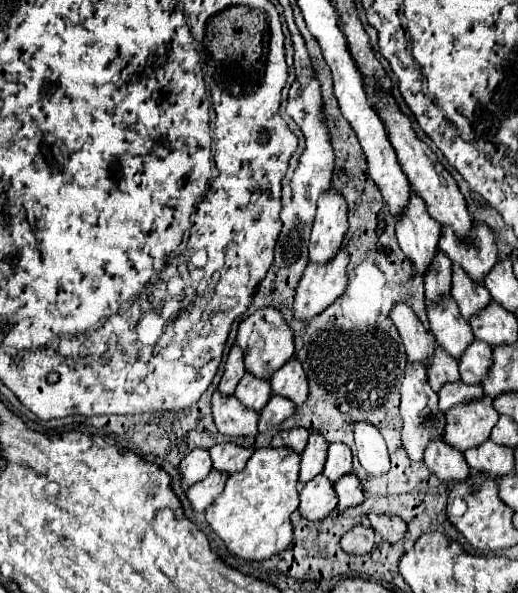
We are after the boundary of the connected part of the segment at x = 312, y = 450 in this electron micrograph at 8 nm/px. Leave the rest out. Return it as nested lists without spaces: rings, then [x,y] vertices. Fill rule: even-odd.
[[[311,432],[309,444],[307,444],[305,452],[301,454],[301,472],[299,472],[297,488],[301,490],[305,486],[305,482],[309,482],[317,474],[321,474],[325,462],[327,462],[327,442],[321,438],[321,434]]]

